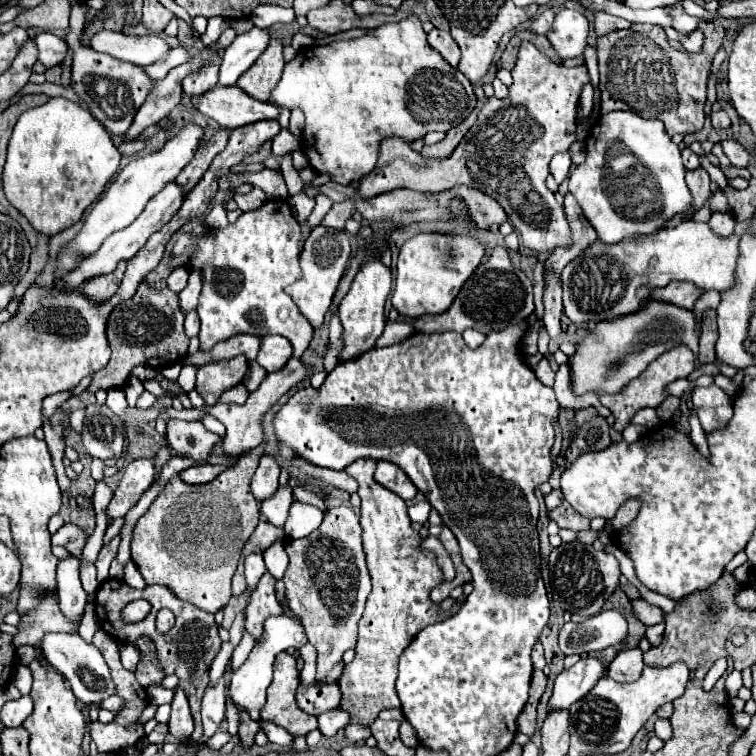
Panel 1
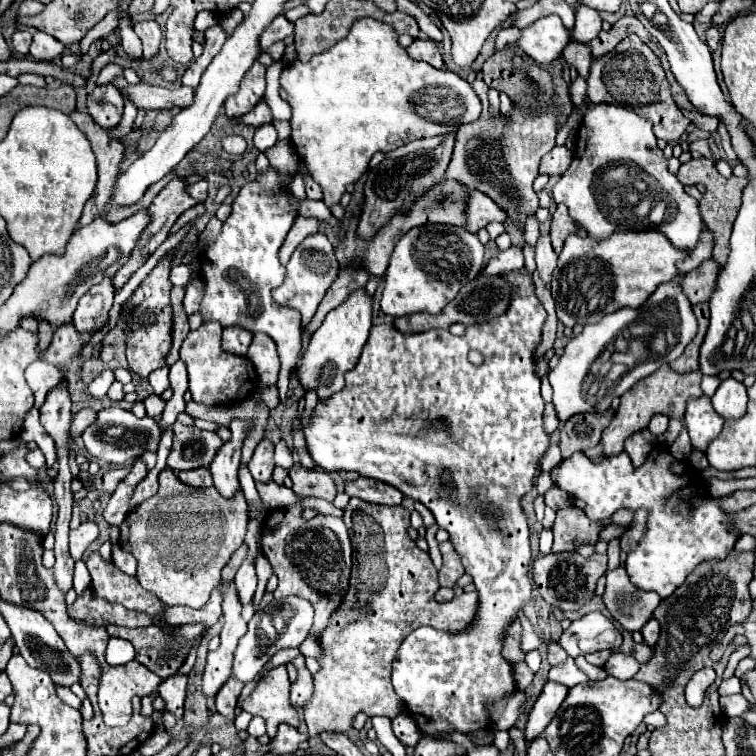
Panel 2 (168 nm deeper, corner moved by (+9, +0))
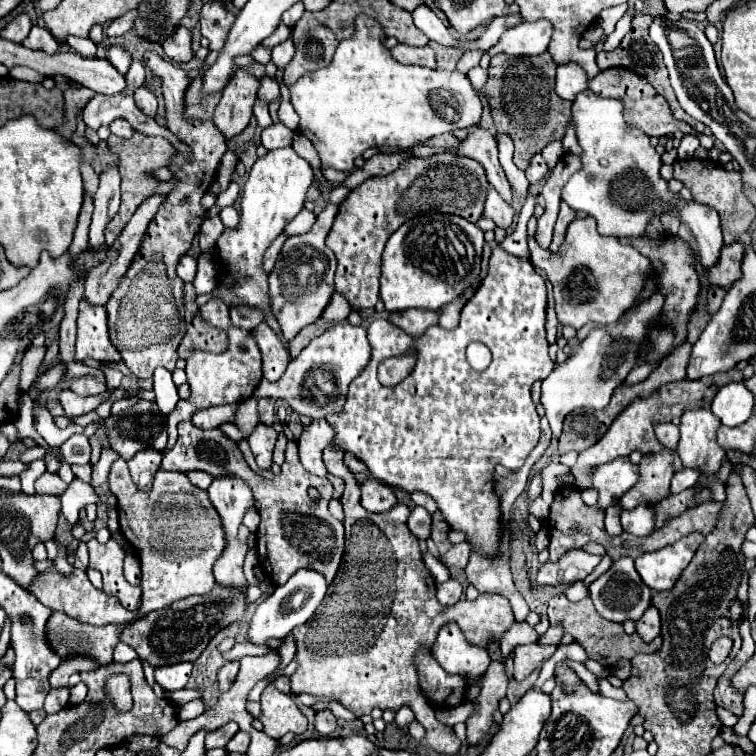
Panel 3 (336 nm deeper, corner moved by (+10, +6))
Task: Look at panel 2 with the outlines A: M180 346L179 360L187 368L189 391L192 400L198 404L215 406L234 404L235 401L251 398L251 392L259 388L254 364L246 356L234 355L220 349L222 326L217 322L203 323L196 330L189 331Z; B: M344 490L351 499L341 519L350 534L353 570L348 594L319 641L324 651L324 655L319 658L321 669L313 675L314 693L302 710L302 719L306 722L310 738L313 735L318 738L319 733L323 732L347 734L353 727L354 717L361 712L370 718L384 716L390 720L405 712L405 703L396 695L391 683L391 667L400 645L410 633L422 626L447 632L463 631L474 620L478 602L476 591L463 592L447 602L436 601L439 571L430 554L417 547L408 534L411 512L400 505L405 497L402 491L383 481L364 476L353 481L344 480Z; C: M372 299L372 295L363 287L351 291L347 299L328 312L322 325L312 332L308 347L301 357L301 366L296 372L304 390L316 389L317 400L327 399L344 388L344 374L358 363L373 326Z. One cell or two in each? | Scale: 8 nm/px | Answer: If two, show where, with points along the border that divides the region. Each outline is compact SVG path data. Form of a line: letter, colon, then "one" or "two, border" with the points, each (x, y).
A: one
B: two, border (350, 497), (355, 496), (368, 502), (383, 505), (399, 505)
C: one

